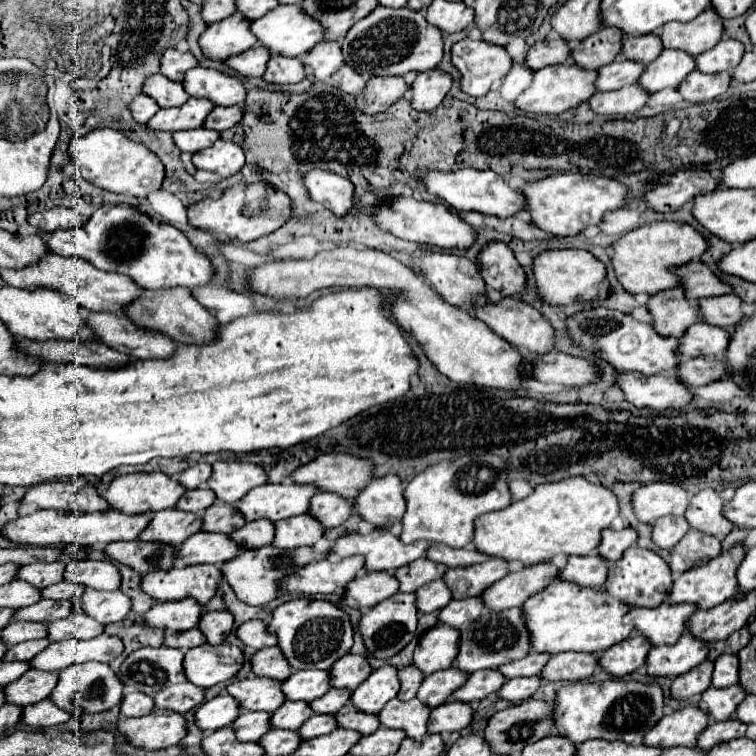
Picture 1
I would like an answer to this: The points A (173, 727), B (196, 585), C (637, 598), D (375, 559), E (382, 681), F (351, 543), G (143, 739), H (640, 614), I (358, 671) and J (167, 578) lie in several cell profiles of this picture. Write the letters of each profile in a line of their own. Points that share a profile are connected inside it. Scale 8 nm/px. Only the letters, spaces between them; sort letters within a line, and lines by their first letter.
A G
B J
C
D F
E
H
I

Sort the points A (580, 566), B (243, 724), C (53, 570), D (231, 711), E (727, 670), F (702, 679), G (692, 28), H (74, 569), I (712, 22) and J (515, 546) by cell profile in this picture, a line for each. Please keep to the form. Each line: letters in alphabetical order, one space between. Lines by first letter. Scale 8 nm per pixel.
A
B
C
D
E
F
G I
H
J

